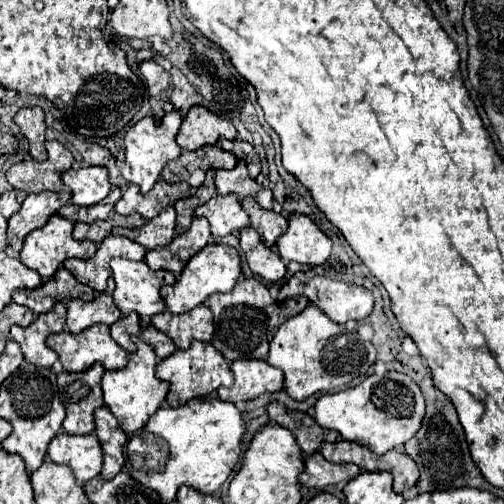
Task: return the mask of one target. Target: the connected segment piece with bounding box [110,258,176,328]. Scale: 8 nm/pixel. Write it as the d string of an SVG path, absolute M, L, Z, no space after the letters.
M114 258L110 262L110 268L112 268L114 282L116 282L112 298L114 298L114 304L120 308L122 316L128 316L130 312L138 312L140 326L142 328L150 326L150 318L154 314L160 314L166 310L166 304L160 298L160 286L174 284L176 276L172 272L166 272L166 270L150 270L146 262L132 262L132 260L122 260L122 258Z

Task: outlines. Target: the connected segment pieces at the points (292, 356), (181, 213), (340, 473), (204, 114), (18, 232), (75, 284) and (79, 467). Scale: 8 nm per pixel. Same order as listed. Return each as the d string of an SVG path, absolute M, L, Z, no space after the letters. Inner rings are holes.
M314 304L282 322L266 358L268 364L284 372L284 390L294 400L306 400L316 392L338 392L354 386L366 378L374 360L376 350L370 340L362 340L356 332L348 334L346 326L334 324L320 308L314 308Z
M188 196L182 198L174 204L176 208L176 234L184 234L190 228L190 222L194 218L194 208L198 206L198 198L196 196Z
M314 452L314 456L304 458L304 470L300 474L300 482L306 486L328 486L338 482L348 482L350 478L358 476L360 468L356 464L332 464L328 462L320 452Z
M192 106L182 120L176 142L182 150L196 150L204 144L214 144L220 136L234 140L236 128L230 120L220 118L204 106Z
M68 190L60 192L38 192L38 194L28 194L26 200L22 202L22 208L8 220L8 246L14 254L20 252L24 238L36 230L42 228L52 214L60 206L64 206L70 200Z
M60 268L50 280L46 280L42 286L34 290L16 290L12 294L12 300L16 304L22 304L36 314L48 312L56 302L70 300L70 298L82 298L82 300L92 300L94 290L74 278L72 272L66 268Z
M58 434L48 444L48 456L56 464L70 466L78 484L86 484L102 470L102 450L96 434Z

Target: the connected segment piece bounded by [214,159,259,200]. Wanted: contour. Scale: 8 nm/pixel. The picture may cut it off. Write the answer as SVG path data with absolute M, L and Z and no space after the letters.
M240 159L234 170L218 170L214 174L218 194L234 193L240 200L253 196L259 191L259 185L248 175L247 163Z

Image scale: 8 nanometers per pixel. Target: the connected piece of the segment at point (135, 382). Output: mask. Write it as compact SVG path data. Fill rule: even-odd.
M134 336L136 352L130 354L128 364L120 370L106 370L102 376L102 392L104 392L104 402L120 422L122 430L126 434L132 434L140 430L146 420L164 404L166 394L168 394L168 384L164 380L158 380L154 376L154 366L156 366L156 354L154 350L144 344L138 336Z

